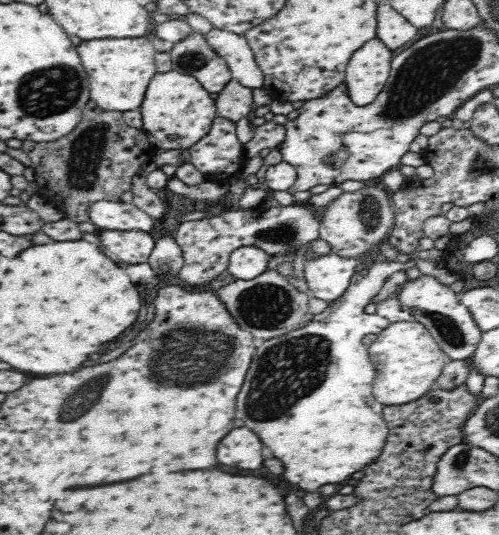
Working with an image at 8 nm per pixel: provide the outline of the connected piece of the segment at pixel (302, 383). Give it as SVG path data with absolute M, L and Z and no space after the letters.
M379 260L364 263L365 270L351 277L347 290L337 300L329 302L325 310L304 327L257 344L253 364L250 364L245 384L237 396L237 418L241 418L245 426L263 440L273 456L283 462L285 480L305 490L317 490L323 484L347 480L353 472L371 464L381 454L387 440L389 427L381 416L383 406L375 402L375 398L367 398L373 394L371 384L375 371L368 346L363 343L367 334L379 334L391 322L370 317L365 313L365 307L374 300L391 275L399 270L406 272L415 264Z

